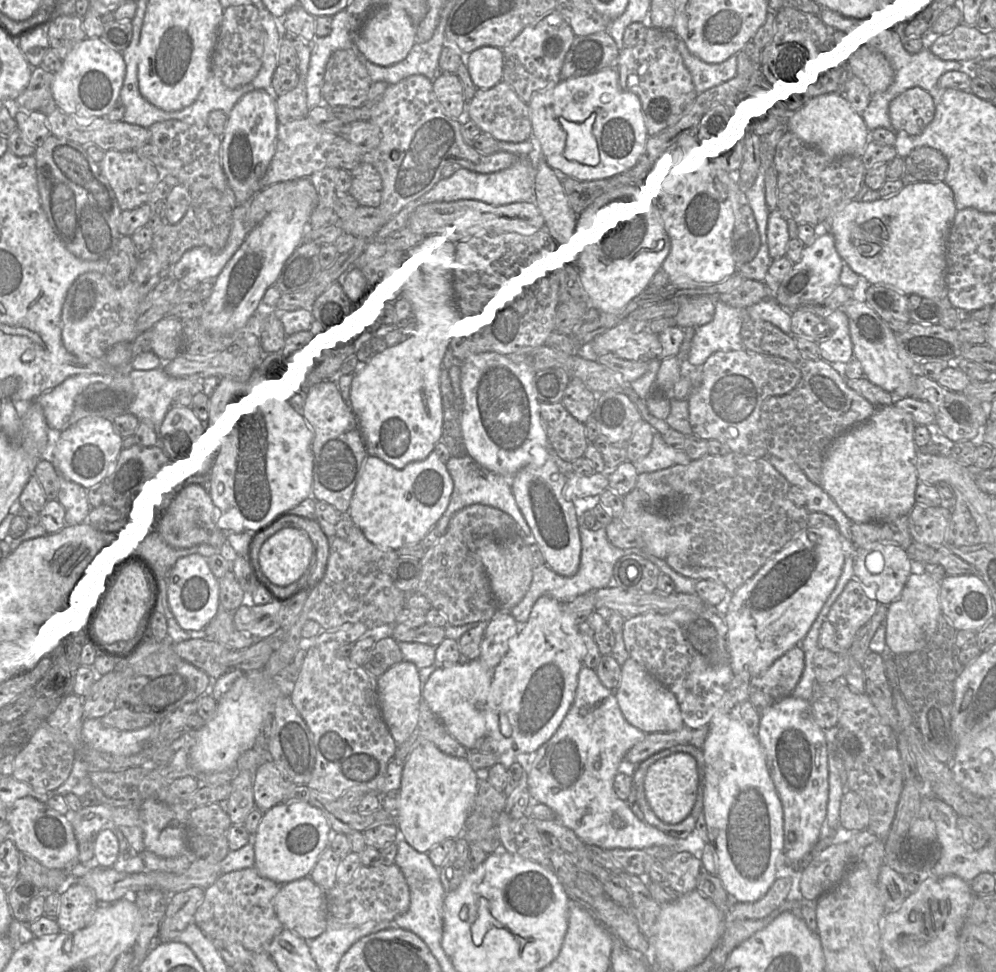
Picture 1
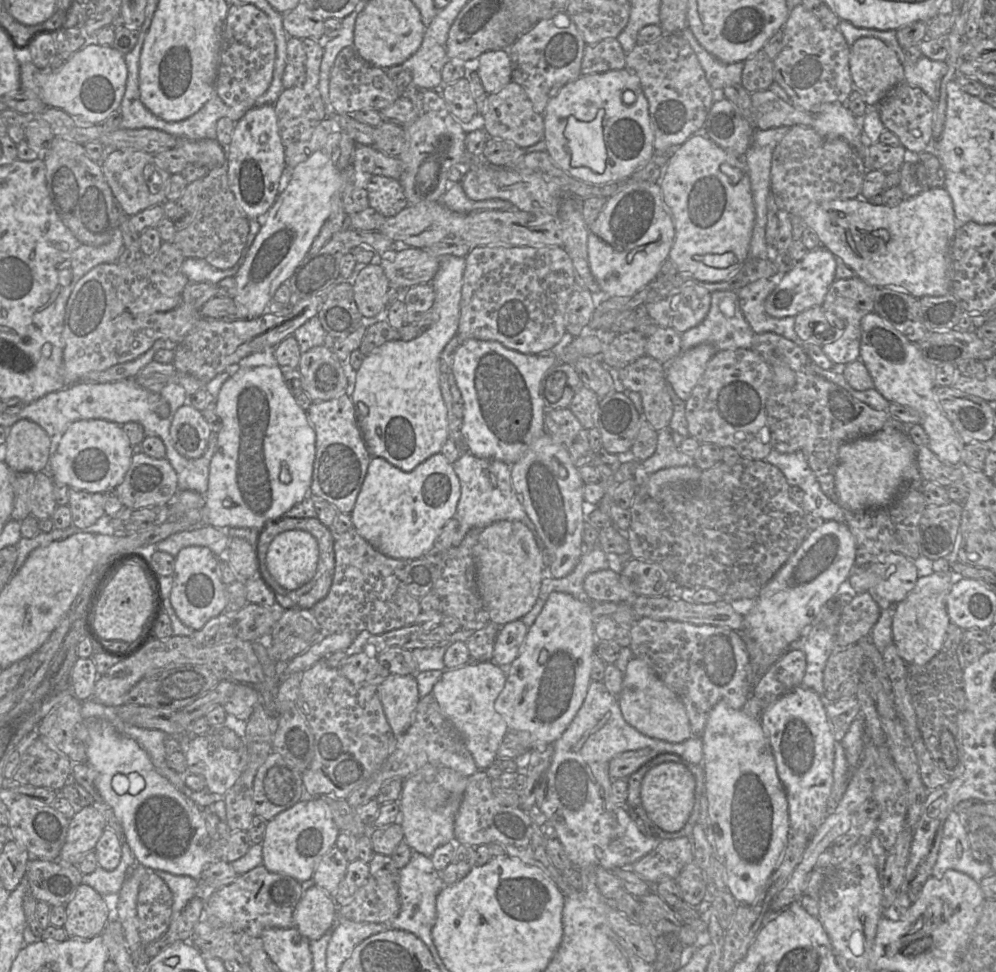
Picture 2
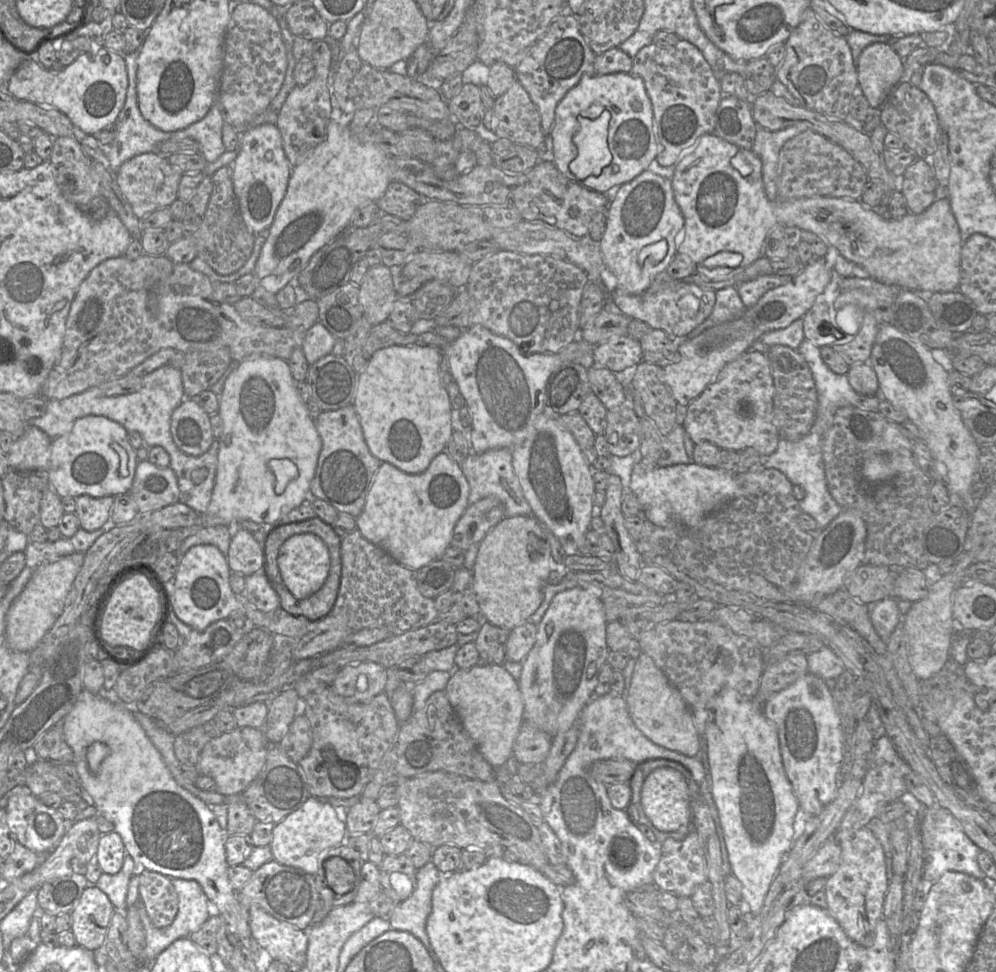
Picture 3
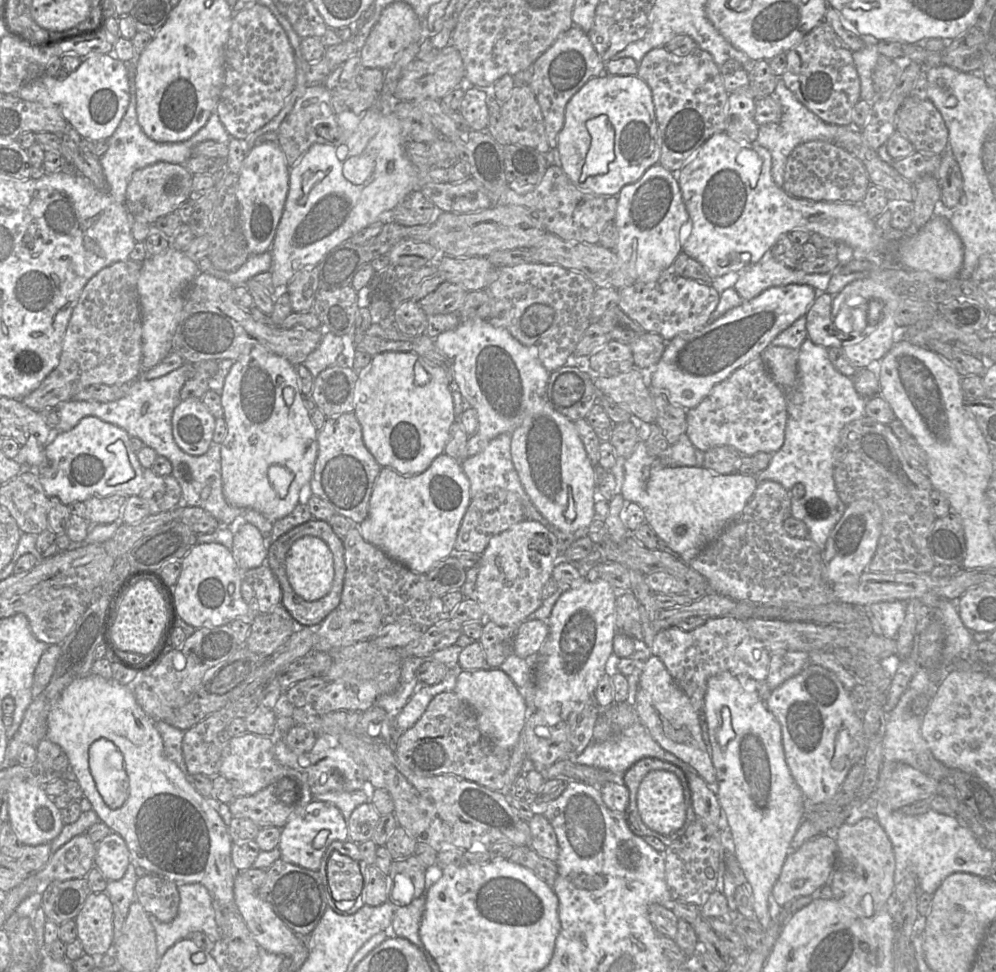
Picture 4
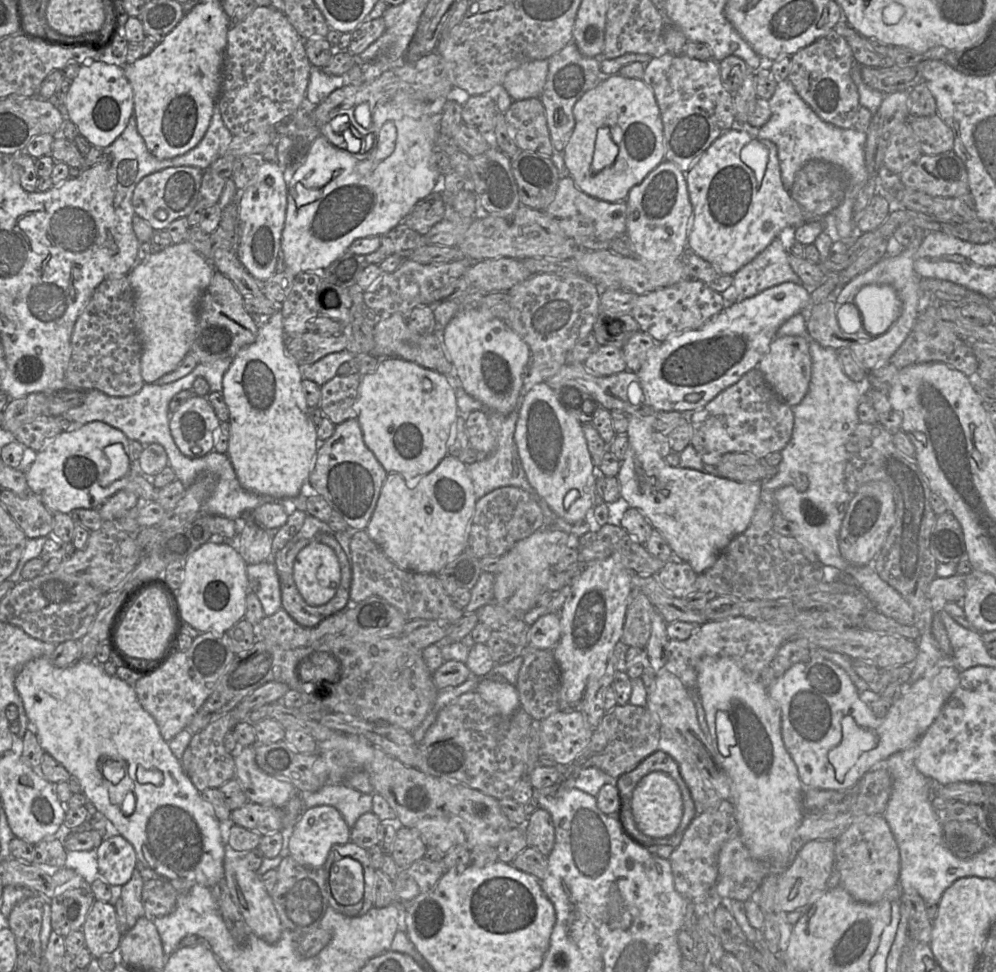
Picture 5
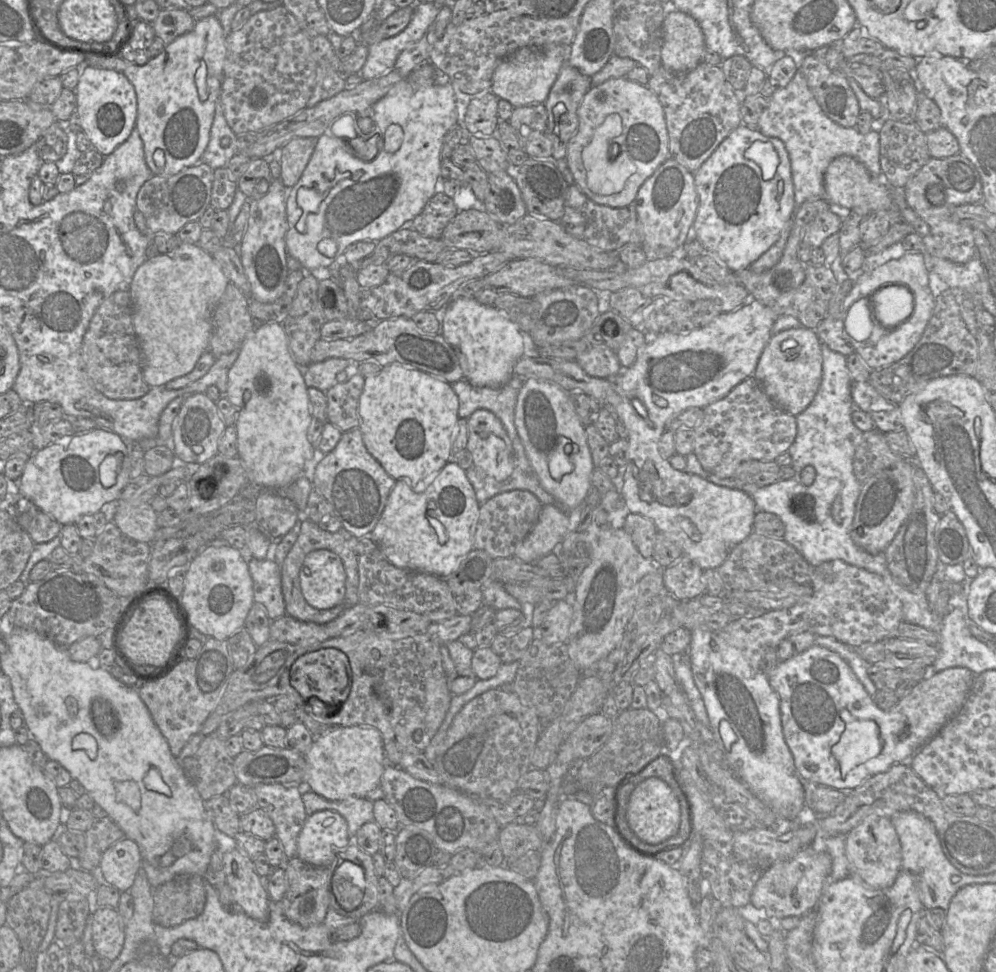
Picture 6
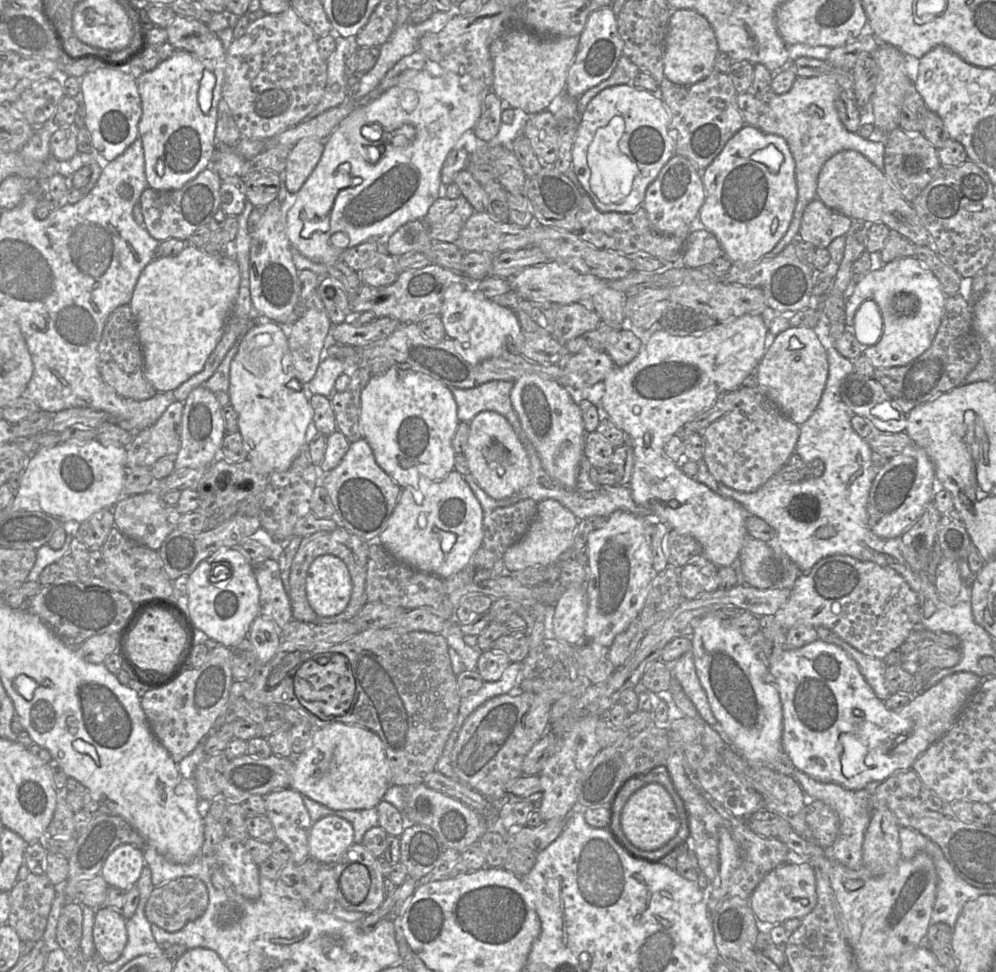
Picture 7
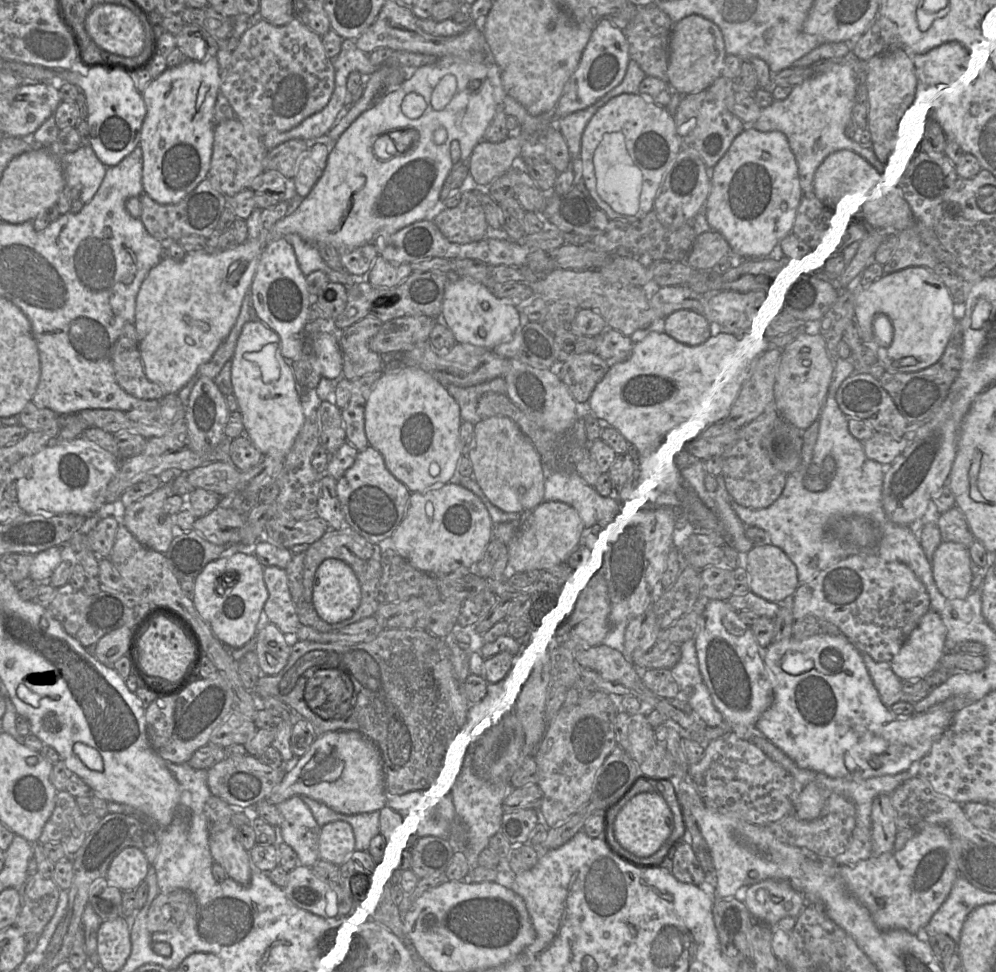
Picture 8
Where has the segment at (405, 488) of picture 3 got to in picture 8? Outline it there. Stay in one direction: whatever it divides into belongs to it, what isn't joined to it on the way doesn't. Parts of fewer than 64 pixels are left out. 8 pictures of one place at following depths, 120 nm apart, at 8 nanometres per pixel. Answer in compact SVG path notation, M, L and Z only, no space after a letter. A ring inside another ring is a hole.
M448 482L441 488L412 492L405 516L390 537L392 549L416 569L432 576L447 575L458 570L475 568L493 539L494 524L484 503L458 482Z

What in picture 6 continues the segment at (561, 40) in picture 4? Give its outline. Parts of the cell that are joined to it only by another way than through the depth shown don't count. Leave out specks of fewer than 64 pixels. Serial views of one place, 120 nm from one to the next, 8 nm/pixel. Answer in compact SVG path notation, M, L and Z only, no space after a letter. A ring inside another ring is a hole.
M569 63L563 65L544 102L554 160L566 159L568 143L579 125L579 105L591 87L591 77L582 74Z

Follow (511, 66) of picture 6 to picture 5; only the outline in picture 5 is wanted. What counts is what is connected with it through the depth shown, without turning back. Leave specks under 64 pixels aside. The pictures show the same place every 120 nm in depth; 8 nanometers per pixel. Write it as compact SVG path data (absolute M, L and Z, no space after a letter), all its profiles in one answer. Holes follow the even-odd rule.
M548 60L526 62L507 73L502 87L513 101L540 98L548 73Z

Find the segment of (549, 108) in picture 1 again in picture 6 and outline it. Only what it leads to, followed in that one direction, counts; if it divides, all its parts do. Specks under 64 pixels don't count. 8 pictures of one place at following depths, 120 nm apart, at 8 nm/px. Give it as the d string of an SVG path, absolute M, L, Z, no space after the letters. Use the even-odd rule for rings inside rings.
M626 77L611 78L598 86L592 86L583 97L578 111L579 125L576 133L571 138L567 147L566 161L568 167L573 175L574 184L594 203L608 206L611 208L623 208L634 204L637 193L641 185L656 171L656 169L667 160L670 156L669 151L669 137L666 128L666 120L664 116L663 107L655 95L655 93L647 86L635 81L631 81ZM612 143L617 143L620 147L620 153L615 158L609 155L609 147Z

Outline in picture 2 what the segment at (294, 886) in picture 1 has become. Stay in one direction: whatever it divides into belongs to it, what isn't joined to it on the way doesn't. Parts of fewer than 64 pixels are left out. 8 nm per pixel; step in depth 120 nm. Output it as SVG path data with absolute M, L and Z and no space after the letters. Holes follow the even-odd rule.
M316 885L306 886L293 912L294 927L310 941L320 939L337 921L338 906Z

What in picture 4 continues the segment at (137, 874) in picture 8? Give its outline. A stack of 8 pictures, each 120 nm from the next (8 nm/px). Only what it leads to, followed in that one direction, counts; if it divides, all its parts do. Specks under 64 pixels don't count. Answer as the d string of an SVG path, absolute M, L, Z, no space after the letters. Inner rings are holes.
M111 832L97 844L95 866L108 881L120 880L130 862L128 846L118 833Z

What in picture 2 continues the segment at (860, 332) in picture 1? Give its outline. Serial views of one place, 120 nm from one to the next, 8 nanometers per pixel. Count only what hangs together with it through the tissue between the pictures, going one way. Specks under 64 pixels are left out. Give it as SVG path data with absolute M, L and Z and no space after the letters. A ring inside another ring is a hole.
M875 312L861 319L859 360L868 369L874 388L889 402L911 407L921 415L921 426L928 436L927 447L943 462L956 465L961 461L965 444L944 415L934 395L934 367L923 357L917 344L910 342L894 326Z

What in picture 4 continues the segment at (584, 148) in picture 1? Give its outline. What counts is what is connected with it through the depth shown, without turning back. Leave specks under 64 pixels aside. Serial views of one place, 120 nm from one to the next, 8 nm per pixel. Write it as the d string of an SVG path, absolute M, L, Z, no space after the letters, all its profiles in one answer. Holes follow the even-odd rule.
M602 114L586 122L587 130L591 136L591 145L582 167L580 182L589 176L605 174L608 165L615 158L614 129L609 118Z

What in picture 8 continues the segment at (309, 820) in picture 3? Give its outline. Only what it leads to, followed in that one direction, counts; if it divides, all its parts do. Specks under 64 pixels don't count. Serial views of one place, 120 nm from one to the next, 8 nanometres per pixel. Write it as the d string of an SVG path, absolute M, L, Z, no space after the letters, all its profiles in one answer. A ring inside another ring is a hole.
M335 821L322 827L319 838L320 860L341 866L355 850L355 834L350 824Z

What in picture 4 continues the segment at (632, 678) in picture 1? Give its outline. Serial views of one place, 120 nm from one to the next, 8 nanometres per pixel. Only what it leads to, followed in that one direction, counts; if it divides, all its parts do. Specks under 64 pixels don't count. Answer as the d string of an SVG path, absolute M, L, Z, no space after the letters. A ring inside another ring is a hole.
M651 654L642 670L634 708L640 723L663 749L691 765L707 784L716 784L716 771L702 737L699 715L658 656Z

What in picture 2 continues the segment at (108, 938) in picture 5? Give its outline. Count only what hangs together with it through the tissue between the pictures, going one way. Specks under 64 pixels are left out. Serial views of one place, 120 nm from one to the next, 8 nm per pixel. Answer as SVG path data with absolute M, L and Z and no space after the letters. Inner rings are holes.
M81 883L73 899L65 905L67 920L63 926L70 939L91 939L101 935L108 923L105 899L92 887Z

